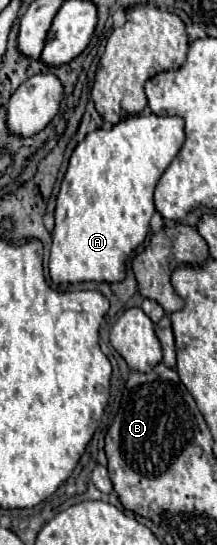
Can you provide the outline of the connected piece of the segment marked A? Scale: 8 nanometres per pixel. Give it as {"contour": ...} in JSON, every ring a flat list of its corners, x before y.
{"contour":[[139,114,115,124,111,130,95,130,77,144,71,154,67,174,61,182,55,208,55,228,49,274,55,284,77,284,77,282,121,282,125,280,125,262,133,250,145,240,149,220,155,214,153,190,173,162,185,142,185,124,181,118]]}

